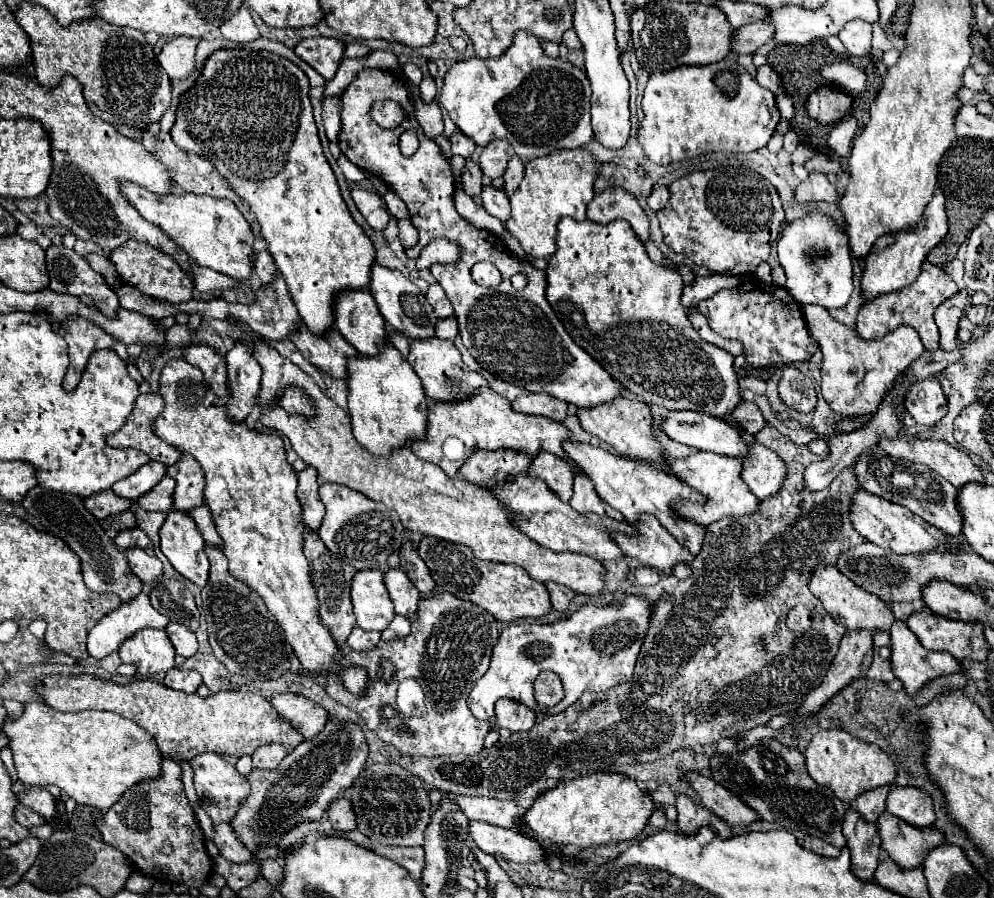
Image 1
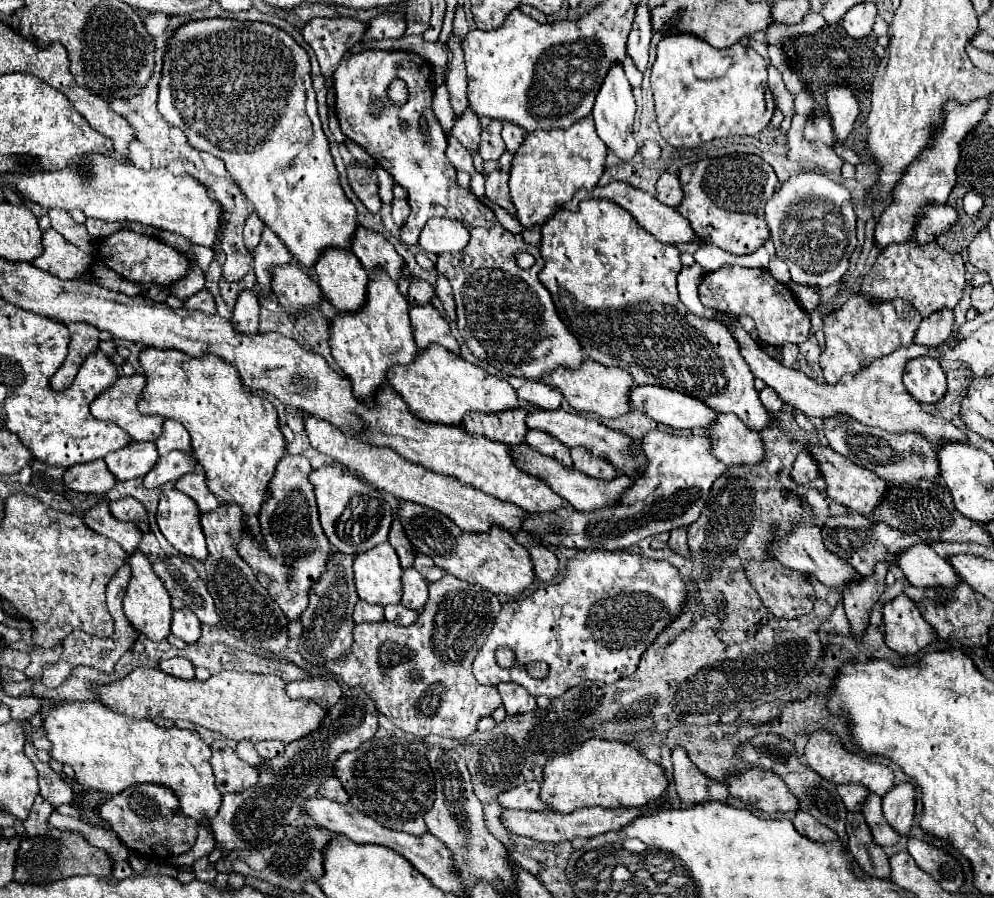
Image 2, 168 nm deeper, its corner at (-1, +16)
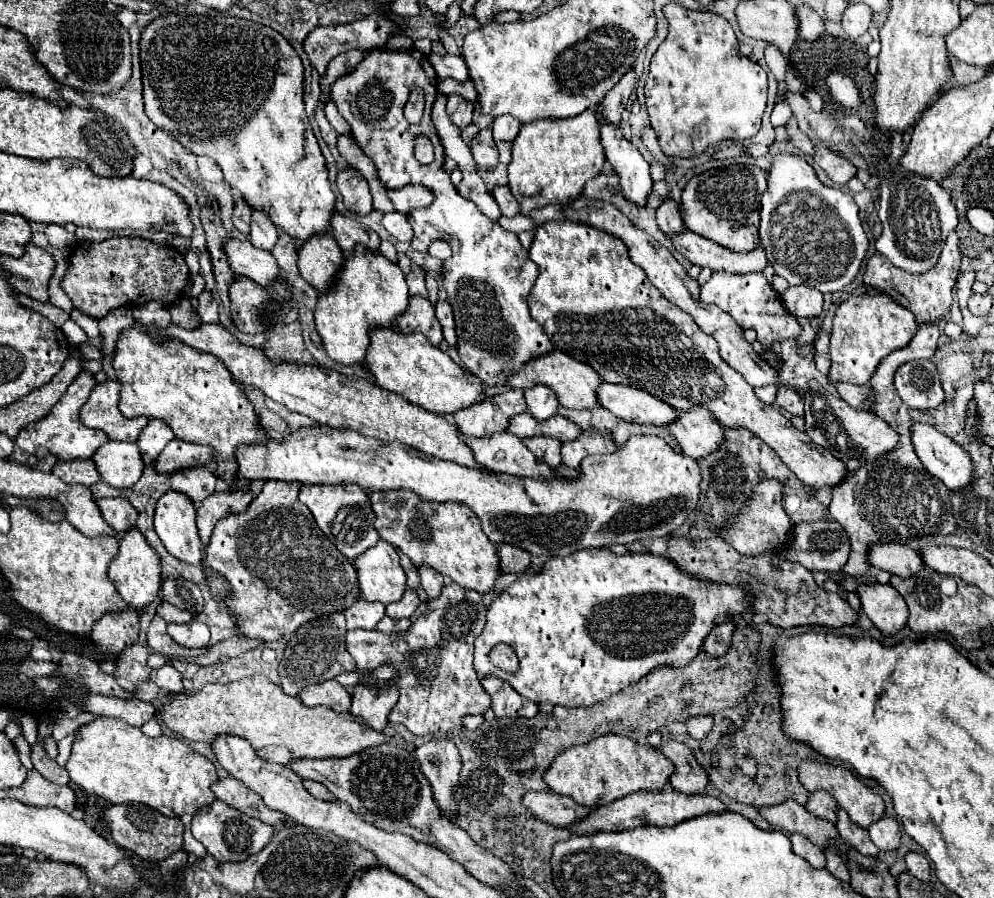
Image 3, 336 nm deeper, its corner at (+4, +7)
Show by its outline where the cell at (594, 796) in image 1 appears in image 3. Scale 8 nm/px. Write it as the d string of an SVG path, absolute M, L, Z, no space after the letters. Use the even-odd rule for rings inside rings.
M603 735L603 737L597 737L595 741L589 741L585 745L577 745L577 747L563 751L559 757L555 757L553 765L545 771L543 779L555 793L569 795L579 805L603 807L615 799L621 799L629 793L635 793L635 791L659 791L659 789L663 789L663 785L673 775L673 771L675 771L675 765L659 749L655 749L651 745L641 745L625 735Z

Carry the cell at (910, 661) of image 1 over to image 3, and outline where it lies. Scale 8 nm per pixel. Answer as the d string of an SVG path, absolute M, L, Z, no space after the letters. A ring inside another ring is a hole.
M861 583L857 587L857 595L861 599L861 611L885 635L893 635L907 623L907 605L889 583Z

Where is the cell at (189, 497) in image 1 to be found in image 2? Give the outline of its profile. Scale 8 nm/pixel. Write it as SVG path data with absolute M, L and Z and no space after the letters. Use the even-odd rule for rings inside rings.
M166 420L164 422L164 432L162 436L156 440L156 448L158 452L164 456L170 450L178 450L178 452L190 452L190 456L194 454L192 444L190 444L190 434L186 432L186 428L180 422L174 420Z

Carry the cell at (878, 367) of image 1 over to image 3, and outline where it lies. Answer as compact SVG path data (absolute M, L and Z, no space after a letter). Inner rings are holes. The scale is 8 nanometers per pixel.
M881 293L881 295L853 295L847 301L843 301L837 307L835 319L833 319L833 331L831 331L831 371L829 381L847 381L853 385L865 385L873 371L877 369L879 361L897 351L903 349L913 335L917 333L917 321L913 313L905 307L901 307L893 297Z

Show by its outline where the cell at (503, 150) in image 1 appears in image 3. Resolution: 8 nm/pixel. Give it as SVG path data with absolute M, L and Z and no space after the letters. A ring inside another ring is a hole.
M481 129L471 139L469 149L471 149L471 155L473 155L473 159L475 159L479 169L491 169L491 167L495 167L499 163L499 159L497 159L497 147L495 147L491 129Z

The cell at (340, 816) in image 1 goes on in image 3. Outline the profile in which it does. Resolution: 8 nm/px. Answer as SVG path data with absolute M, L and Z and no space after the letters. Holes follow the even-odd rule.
M303 781L305 783L305 789L313 795L313 797L317 797L317 799L321 799L321 801L333 801L335 797L333 797L333 793L329 793L329 789L325 789L321 783L317 783L317 781Z

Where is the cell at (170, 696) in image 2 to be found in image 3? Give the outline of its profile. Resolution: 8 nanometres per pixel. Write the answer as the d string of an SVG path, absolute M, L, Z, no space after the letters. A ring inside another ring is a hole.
M257 675L229 685L207 685L193 695L177 695L167 707L161 707L169 729L191 741L211 741L219 733L233 733L247 739L253 749L283 745L297 757L349 757L361 749L391 741L383 731L373 731L351 713L337 713L329 707L307 707L289 697L267 677Z

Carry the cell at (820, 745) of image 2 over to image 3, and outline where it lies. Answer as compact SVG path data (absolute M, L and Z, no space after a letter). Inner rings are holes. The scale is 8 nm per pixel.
M803 761L801 767L799 767L799 781L801 785L807 789L807 791L817 791L817 789L825 789L827 793L831 793L837 801L837 805L841 809L847 811L849 819L855 823L855 825L861 825L861 827L869 827L871 823L879 821L881 815L885 813L885 803L879 795L875 795L869 787L865 787L849 769L845 767L835 767L835 765L829 765L829 763L813 763L813 761Z

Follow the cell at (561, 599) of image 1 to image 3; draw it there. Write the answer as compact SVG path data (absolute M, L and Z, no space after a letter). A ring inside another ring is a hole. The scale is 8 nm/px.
M499 545L497 555L501 561L501 573L513 573L513 575L523 575L531 555L525 553L523 549L517 549L513 545Z

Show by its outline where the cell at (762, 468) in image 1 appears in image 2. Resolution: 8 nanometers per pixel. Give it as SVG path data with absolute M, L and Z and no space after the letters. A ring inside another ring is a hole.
M718 414L718 420L708 428L712 452L726 466L752 468L764 460L764 444L760 432L748 428L734 414Z

